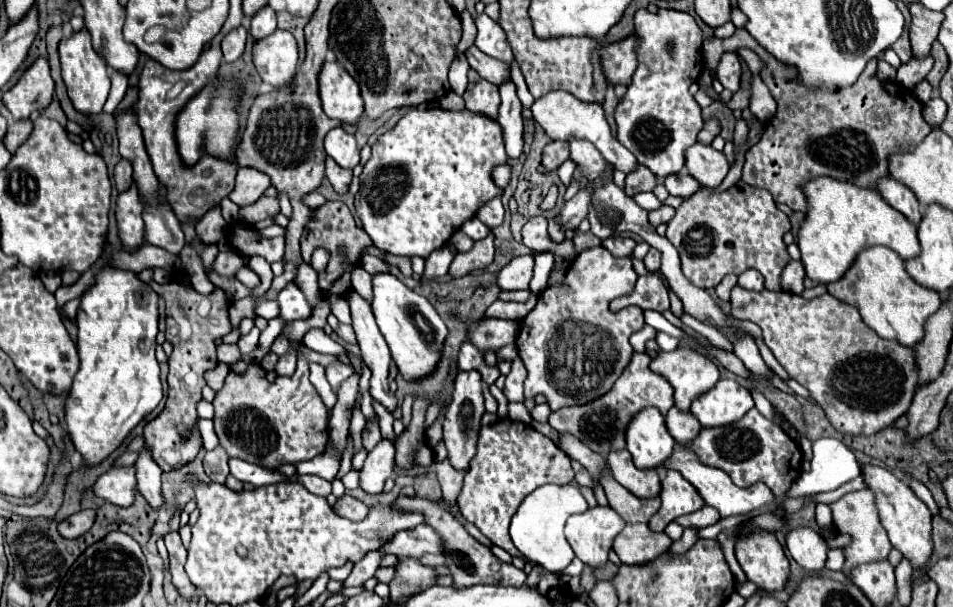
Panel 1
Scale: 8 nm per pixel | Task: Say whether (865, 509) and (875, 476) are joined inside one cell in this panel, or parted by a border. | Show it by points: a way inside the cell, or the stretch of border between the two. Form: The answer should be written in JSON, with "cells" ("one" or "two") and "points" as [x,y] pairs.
{"cells":"two","points":[[869,488],[875,494],[875,502],[878,514],[880,515],[881,525],[888,533],[892,548]]}

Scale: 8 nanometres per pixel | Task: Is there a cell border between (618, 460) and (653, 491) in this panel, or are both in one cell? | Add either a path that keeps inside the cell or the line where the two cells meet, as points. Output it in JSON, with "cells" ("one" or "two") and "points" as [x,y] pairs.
{"cells":"one","points":[[645,493]]}

